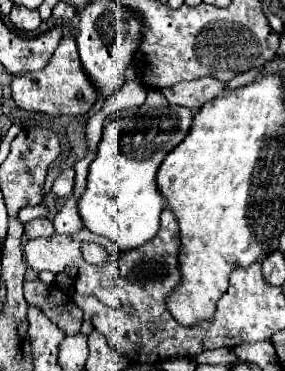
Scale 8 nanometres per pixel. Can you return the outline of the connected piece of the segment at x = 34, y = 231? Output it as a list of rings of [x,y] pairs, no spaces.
[[[37,218],[31,220],[31,224],[25,224],[25,236],[27,238],[39,238],[39,236],[53,236],[53,224],[47,218]]]

